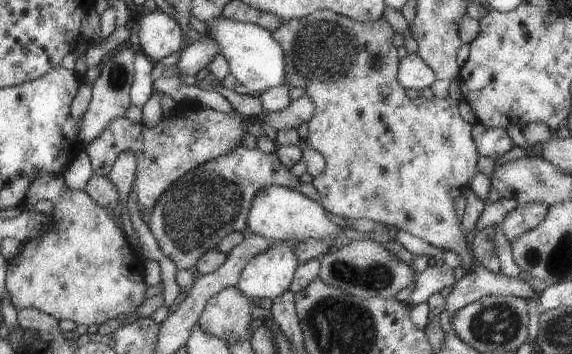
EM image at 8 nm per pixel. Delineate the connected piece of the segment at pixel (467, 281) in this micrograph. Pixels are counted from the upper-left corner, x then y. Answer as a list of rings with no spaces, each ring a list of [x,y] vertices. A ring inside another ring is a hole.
[[[473,258],[471,270],[461,280],[453,282],[450,287],[449,294],[445,296],[444,308],[450,315],[459,308],[488,295],[513,296],[524,300],[533,298],[535,301],[538,298],[538,294],[531,290],[525,276],[507,278],[500,273],[488,272]]]

